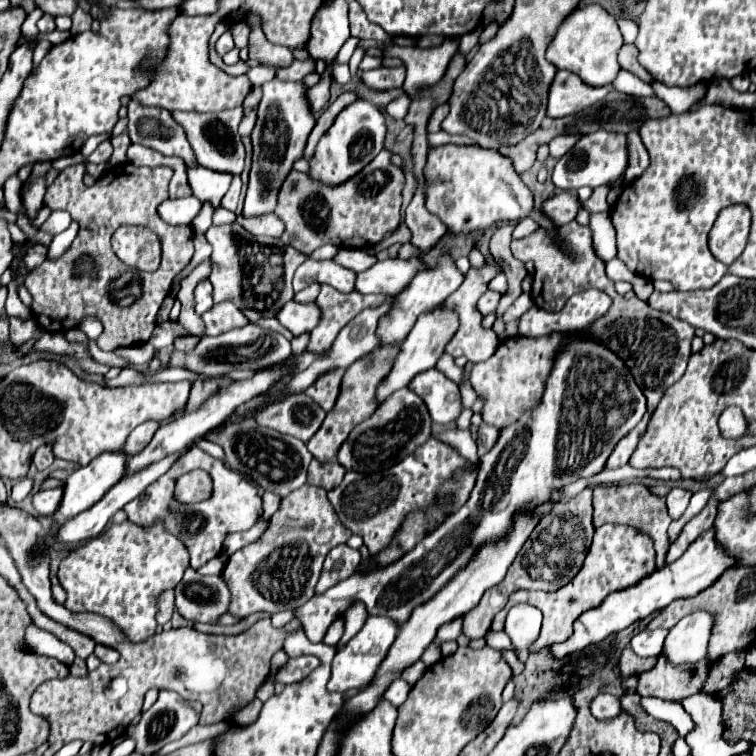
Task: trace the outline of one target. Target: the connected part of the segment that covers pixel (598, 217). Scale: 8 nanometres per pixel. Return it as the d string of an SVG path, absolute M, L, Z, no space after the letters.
M608 212L604 214L592 214L590 216L590 230L592 230L592 246L596 254L608 262L616 256L616 236L614 226L610 222Z

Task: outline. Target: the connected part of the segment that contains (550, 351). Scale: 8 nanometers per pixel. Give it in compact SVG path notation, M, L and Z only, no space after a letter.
M550 334L542 338L508 338L502 340L498 350L486 360L472 364L470 384L478 398L484 400L482 420L500 428L508 422L516 422L524 410L532 410L540 400L540 390L544 390L544 378L552 368L552 358L564 342L562 334Z

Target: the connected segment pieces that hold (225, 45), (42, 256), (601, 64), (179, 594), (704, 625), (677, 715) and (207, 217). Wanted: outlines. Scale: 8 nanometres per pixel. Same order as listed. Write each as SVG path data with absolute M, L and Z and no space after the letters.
M230 30L224 32L224 34L219 37L215 44L215 48L220 56L224 56L226 52L230 52L230 50L234 48L234 40L232 40L232 32L230 32Z
M30 246L24 256L24 266L28 270L34 270L36 266L40 266L46 260L48 249L44 246Z
M598 4L580 6L572 14L564 18L558 26L554 40L546 52L548 62L552 62L560 70L574 72L588 86L608 86L620 72L620 64L616 60L618 50L622 48L622 34L618 30L616 20Z
M188 568L176 586L176 608L190 622L216 624L228 606L230 590L222 576L200 576Z
M704 610L684 616L674 628L670 628L662 654L668 654L668 658L678 664L702 660L708 648L712 622L714 616Z
M642 698L642 706L650 716L660 718L664 722L670 722L678 730L680 738L686 738L686 734L690 734L694 730L694 720L682 708L682 704L660 702L660 700L654 700L654 698Z
M204 204L202 210L200 210L200 214L194 218L192 228L194 228L196 234L206 234L206 230L210 228L210 224L212 224L212 208L210 208L210 204Z

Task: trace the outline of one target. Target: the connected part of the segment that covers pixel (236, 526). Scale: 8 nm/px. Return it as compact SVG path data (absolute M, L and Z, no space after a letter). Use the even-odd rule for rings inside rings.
M194 446L192 450L188 450L188 454L184 454L184 458L180 458L180 462L176 462L176 466L172 466L172 470L164 478L160 478L160 482L154 482L140 498L132 500L124 508L124 512L128 514L130 522L136 522L140 526L152 526L152 520L160 518L166 520L168 530L172 530L172 534L176 534L186 544L190 552L190 566L196 570L220 554L222 542L230 532L242 532L252 528L264 510L258 486L250 478L242 476L240 472L234 472L222 460L216 460L202 452L198 446ZM196 468L202 468L212 476L214 492L208 500L196 506L182 506L174 500L174 484L182 474Z

